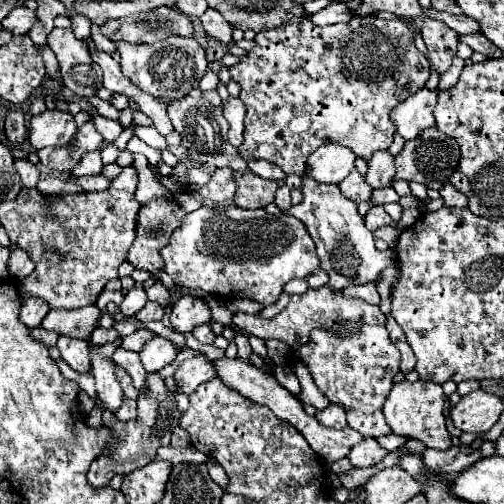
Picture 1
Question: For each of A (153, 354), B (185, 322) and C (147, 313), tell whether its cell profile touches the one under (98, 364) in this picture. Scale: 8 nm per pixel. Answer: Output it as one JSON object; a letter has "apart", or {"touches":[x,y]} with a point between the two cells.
{"A":"apart","B":"apart","C":"apart"}

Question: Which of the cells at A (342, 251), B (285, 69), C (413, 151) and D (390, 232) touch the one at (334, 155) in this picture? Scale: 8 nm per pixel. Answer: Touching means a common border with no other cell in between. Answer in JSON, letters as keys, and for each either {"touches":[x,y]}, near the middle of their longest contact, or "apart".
{"A":{"touches":[322,181]},"B":{"touches":[337,144]},"C":"apart","D":"apart"}

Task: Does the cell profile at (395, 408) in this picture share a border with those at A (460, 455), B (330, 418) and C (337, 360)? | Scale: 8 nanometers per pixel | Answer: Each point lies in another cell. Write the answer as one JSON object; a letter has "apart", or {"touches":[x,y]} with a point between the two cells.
{"A":{"touches":[439,449]},"B":"apart","C":{"touches":[382,410]}}

